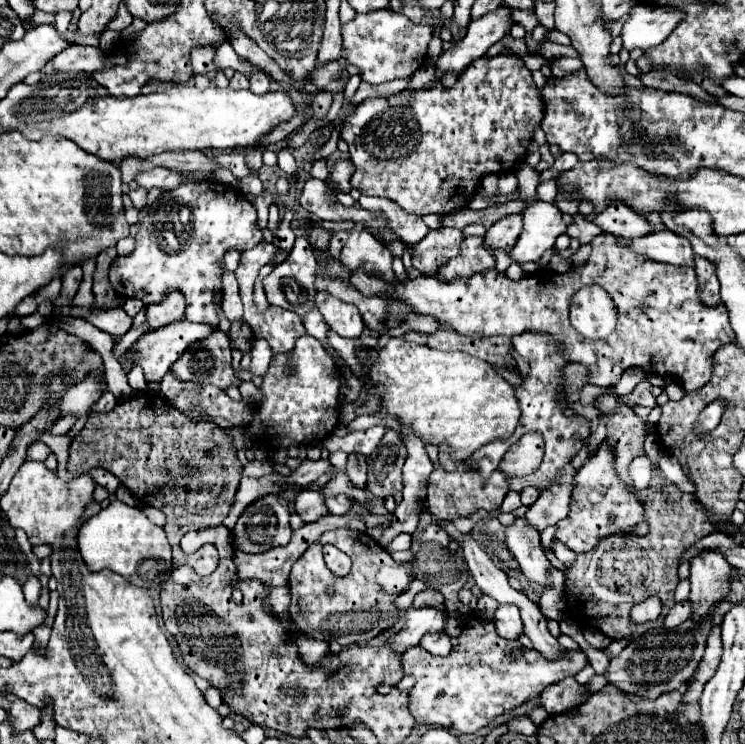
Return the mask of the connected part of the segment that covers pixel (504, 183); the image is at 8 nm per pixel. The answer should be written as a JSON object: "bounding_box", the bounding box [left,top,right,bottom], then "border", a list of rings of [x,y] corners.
{"bounding_box":[498,173,518,195],"border":[[[512,173],[512,175],[500,175],[498,185],[500,185],[498,195],[508,195],[508,193],[516,191],[516,187],[518,187],[518,179],[516,179],[514,173]]]}

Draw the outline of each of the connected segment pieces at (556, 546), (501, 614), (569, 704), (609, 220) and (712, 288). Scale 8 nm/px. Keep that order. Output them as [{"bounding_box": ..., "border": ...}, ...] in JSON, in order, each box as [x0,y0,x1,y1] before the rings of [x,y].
[{"bounding_box":[553,539,576,565],"border":[[[555,539],[553,540],[553,553],[565,565],[570,565],[576,558],[576,554],[572,550]]]},{"bounding_box":[494,605,524,639],"border":[[[500,605],[494,617],[494,623],[496,623],[498,635],[504,639],[518,639],[524,633],[520,611],[514,605]]]},{"bounding_box":[540,677,586,715],"border":[[[566,677],[560,683],[548,685],[540,693],[540,703],[548,711],[548,715],[558,715],[578,707],[586,699],[584,685],[578,685],[574,677]]]},{"bounding_box":[594,205,652,239],"border":[[[610,205],[606,211],[596,213],[594,223],[612,235],[620,235],[624,239],[636,239],[652,233],[652,225],[642,215],[634,215],[626,205]]]},{"bounding_box":[696,257,720,307],"border":[[[696,257],[696,273],[698,273],[698,299],[712,307],[720,303],[720,283],[716,277],[716,269],[708,259]]]}]

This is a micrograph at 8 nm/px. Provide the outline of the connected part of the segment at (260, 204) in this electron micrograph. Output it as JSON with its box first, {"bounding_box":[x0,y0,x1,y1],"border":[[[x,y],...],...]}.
{"bounding_box":[254,190,273,230],"border":[[[266,190],[254,201],[254,207],[258,216],[258,225],[261,230],[267,227],[269,206],[273,203],[272,195]]]}

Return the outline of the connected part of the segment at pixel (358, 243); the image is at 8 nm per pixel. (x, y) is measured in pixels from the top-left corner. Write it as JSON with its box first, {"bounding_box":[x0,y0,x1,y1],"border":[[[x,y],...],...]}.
{"bounding_box":[340,231,394,281],"border":[[[352,231],[342,247],[340,259],[350,269],[364,267],[366,271],[374,271],[388,281],[394,279],[392,253],[368,231]]]}

